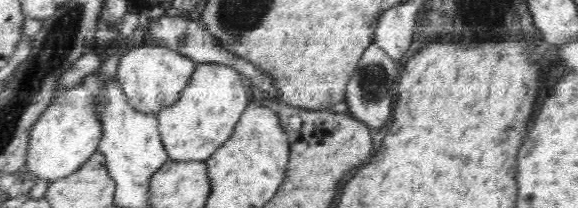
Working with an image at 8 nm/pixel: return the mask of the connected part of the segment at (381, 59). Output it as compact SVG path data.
M370 45L363 53L354 75L348 82L344 102L347 103L347 115L368 126L374 133L382 130L386 123L392 121L392 105L396 95L398 67L394 60L378 46Z

